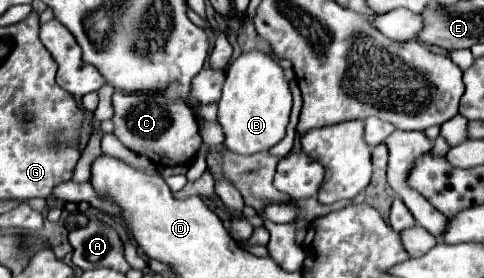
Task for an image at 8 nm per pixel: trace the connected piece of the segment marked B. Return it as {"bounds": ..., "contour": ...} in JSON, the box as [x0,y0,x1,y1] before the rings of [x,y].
{"bounds":[218,51,292,155],"contour":[[[262,51],[242,53],[226,71],[222,99],[218,101],[218,123],[222,125],[224,145],[238,155],[254,155],[274,147],[286,133],[292,109],[292,93],[284,81],[278,61]]]}

